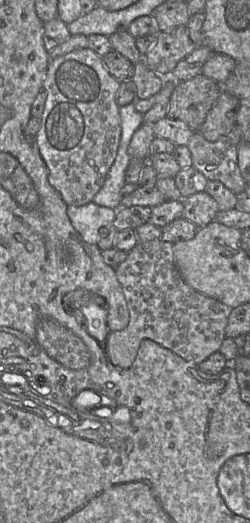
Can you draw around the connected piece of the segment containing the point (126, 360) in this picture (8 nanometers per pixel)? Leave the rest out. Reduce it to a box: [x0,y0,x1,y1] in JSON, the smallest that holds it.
[107,239,232,369]

